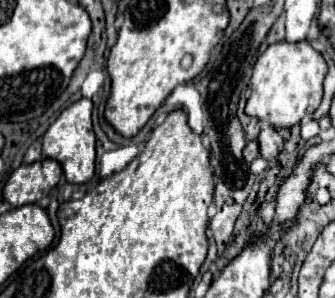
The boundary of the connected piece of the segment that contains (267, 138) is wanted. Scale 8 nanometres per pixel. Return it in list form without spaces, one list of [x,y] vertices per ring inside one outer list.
[[[263,126],[257,142],[259,142],[259,154],[267,162],[275,160],[279,156],[279,152],[283,150],[283,138],[273,126]]]

